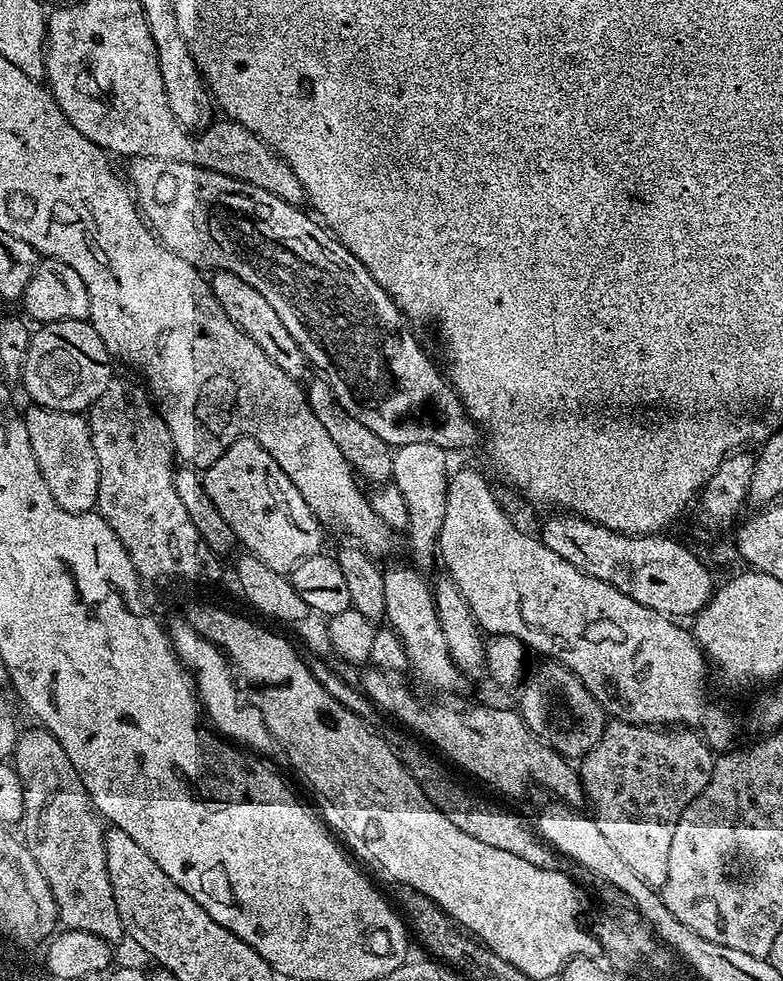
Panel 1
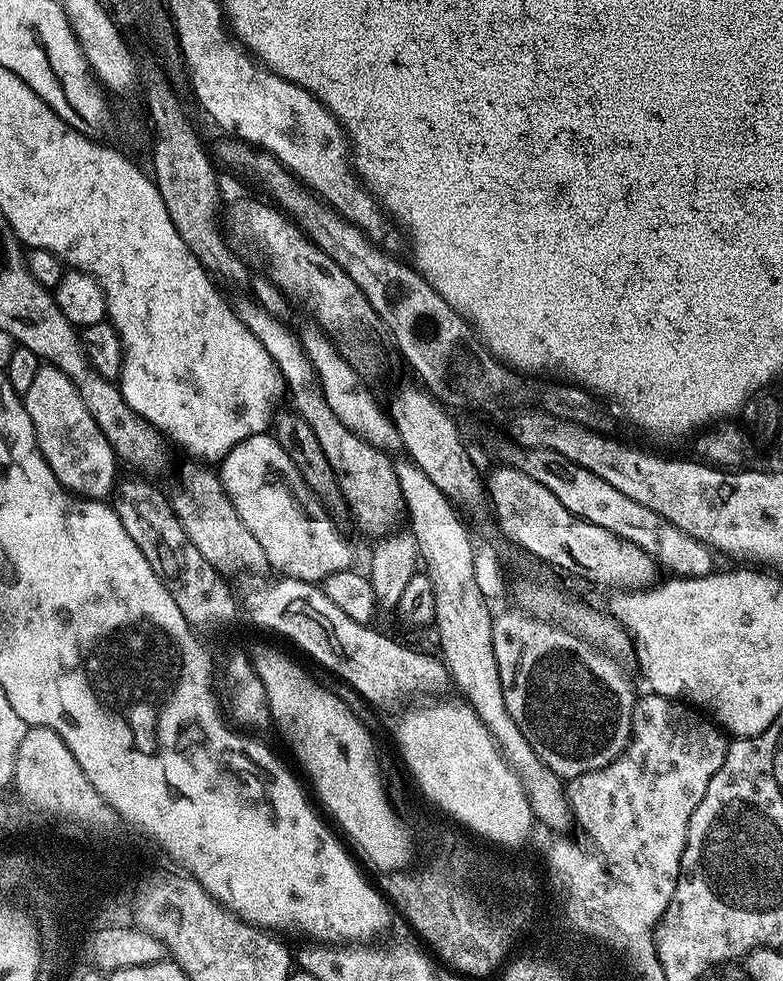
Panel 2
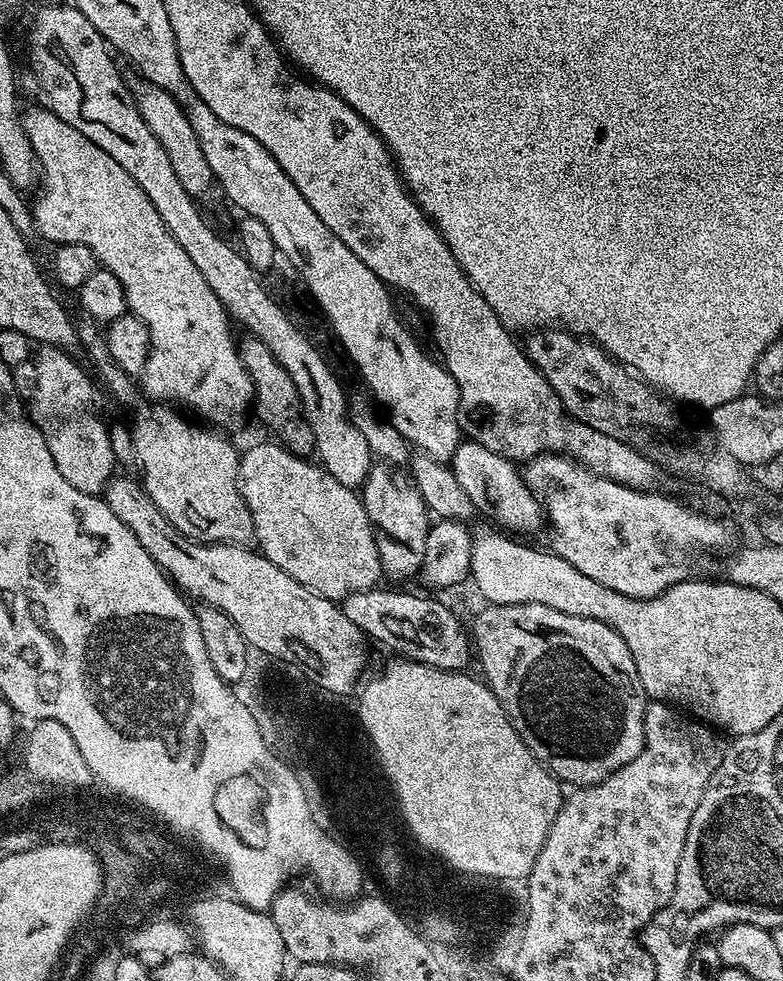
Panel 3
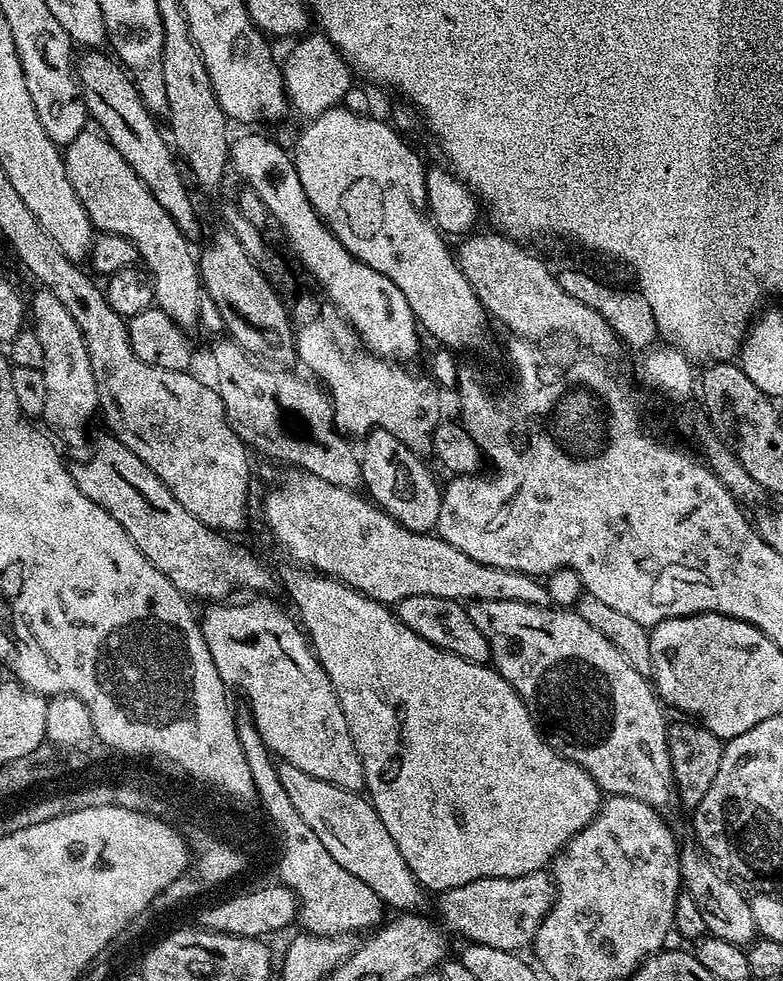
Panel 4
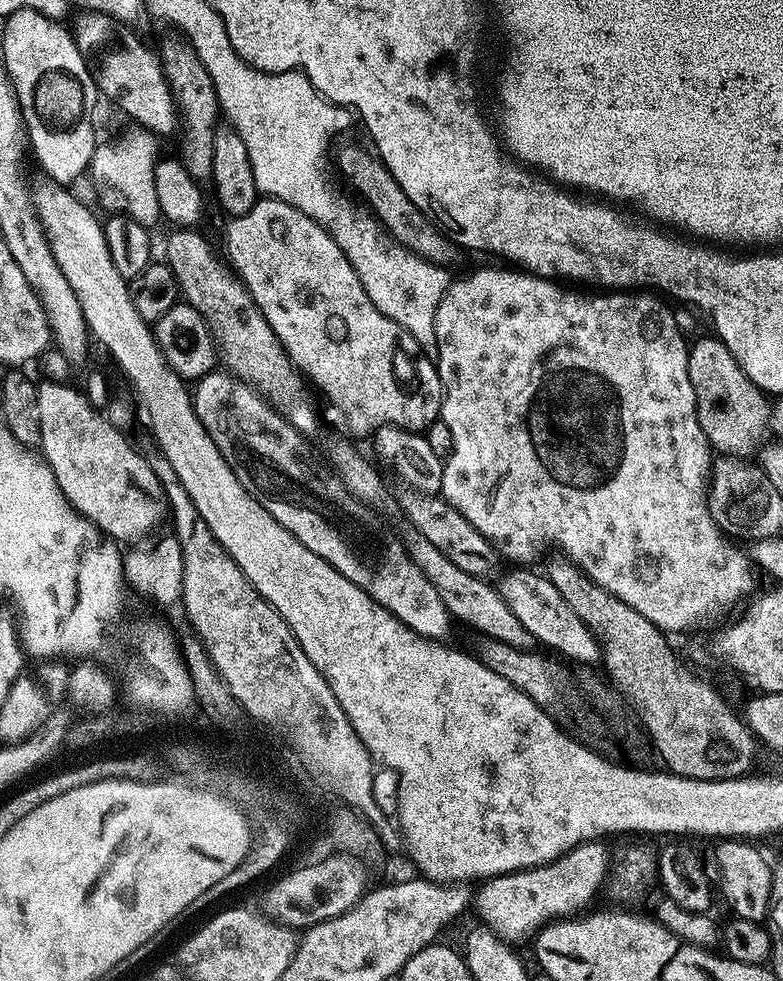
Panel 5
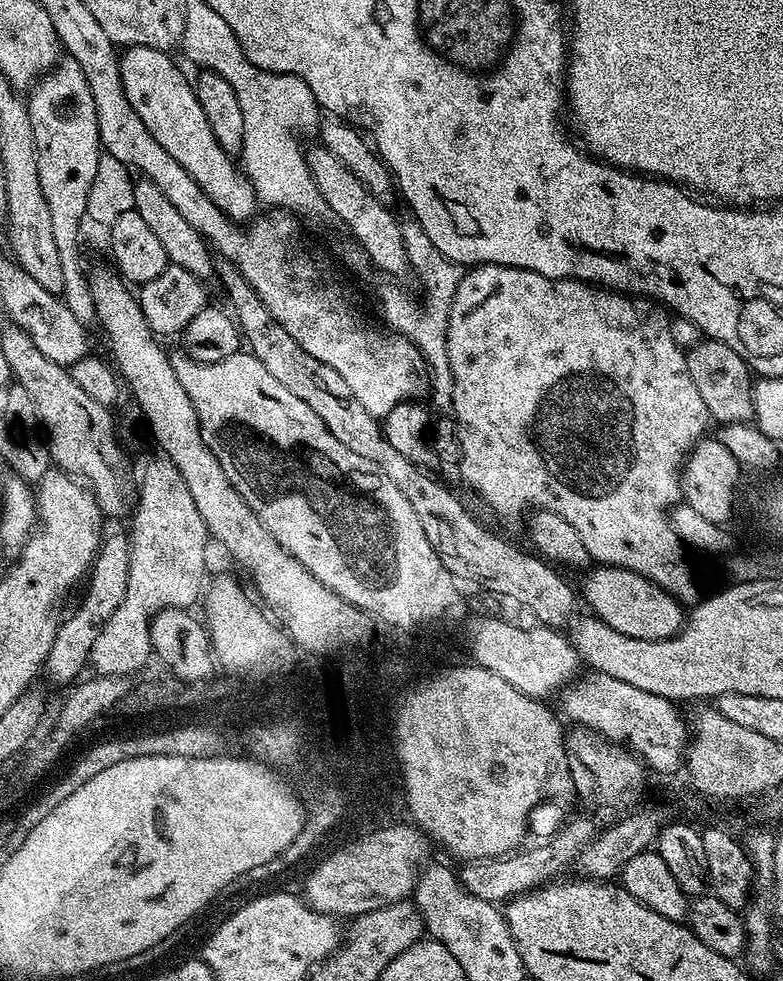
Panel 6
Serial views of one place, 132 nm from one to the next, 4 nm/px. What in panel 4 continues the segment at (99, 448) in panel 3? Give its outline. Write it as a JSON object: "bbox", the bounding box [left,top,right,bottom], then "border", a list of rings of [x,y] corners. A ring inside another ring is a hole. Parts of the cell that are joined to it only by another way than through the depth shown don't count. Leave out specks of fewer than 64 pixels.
{"bbox":[30,286,98,448],"border":[[[40,286],[35,290],[37,292],[32,300],[30,296],[30,328],[38,334],[38,342],[42,342],[46,378],[42,424],[61,445],[80,448],[88,432],[88,423],[98,412],[98,390],[94,386],[94,370],[90,370],[90,354],[86,350],[82,330],[78,330],[78,322],[74,322],[70,310],[66,310],[66,306],[62,306],[48,288]]]}

